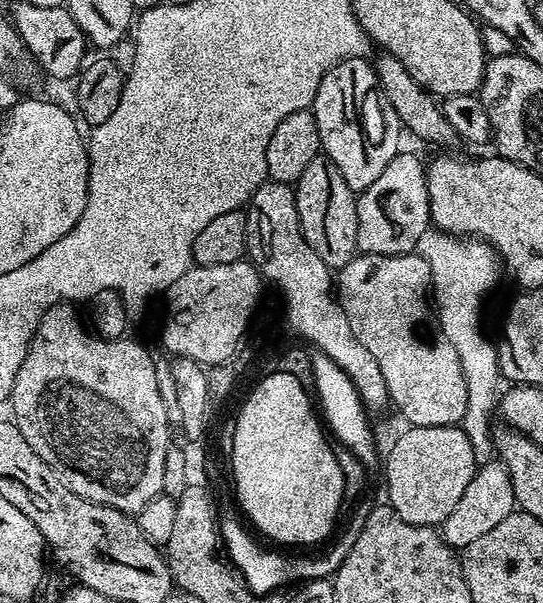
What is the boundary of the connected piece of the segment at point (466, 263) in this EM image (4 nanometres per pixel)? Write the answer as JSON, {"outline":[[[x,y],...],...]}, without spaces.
{"outline":[[[437,229],[426,230],[424,237],[420,237],[416,251],[426,258],[430,266],[432,299],[436,304],[438,327],[446,338],[445,346],[452,352],[466,382],[468,405],[465,422],[478,423],[492,411],[492,404],[499,390],[498,383],[500,384],[498,355],[478,328],[482,298],[493,289],[494,282],[498,279],[500,256],[495,248],[480,239],[447,235],[445,231]]]}

